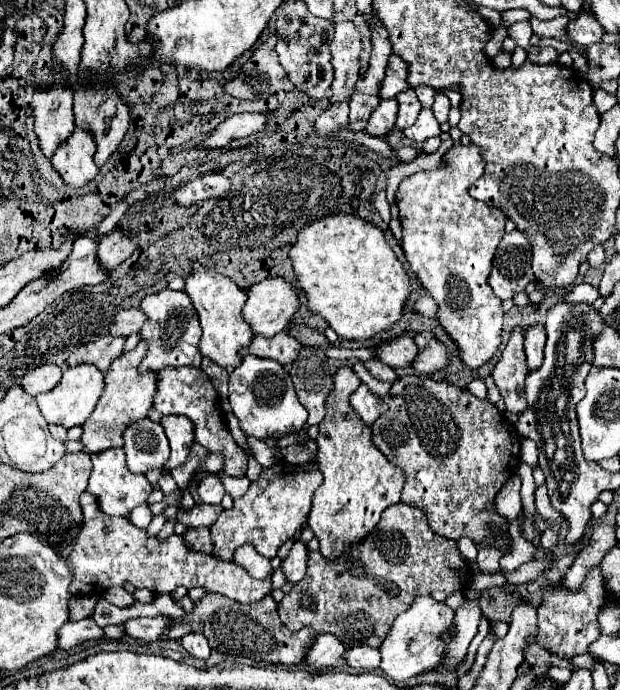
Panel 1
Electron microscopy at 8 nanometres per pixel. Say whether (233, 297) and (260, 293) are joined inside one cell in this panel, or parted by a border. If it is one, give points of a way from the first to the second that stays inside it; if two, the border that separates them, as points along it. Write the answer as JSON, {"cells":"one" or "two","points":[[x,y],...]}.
{"cells":"two","points":[[247,290],[248,298],[242,313],[253,329],[254,335]]}

